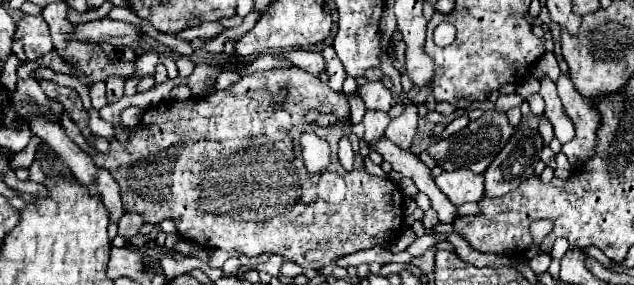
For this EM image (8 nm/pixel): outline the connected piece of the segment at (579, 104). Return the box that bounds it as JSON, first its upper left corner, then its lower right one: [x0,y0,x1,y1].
[557,75,599,169]

